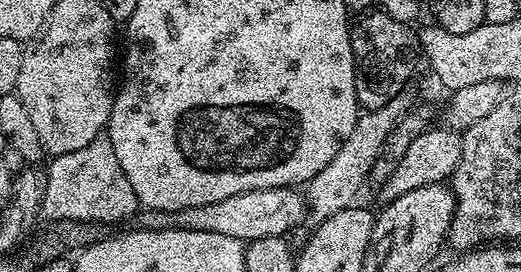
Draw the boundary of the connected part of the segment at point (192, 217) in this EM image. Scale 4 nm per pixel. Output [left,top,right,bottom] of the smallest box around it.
[138,187,305,241]

